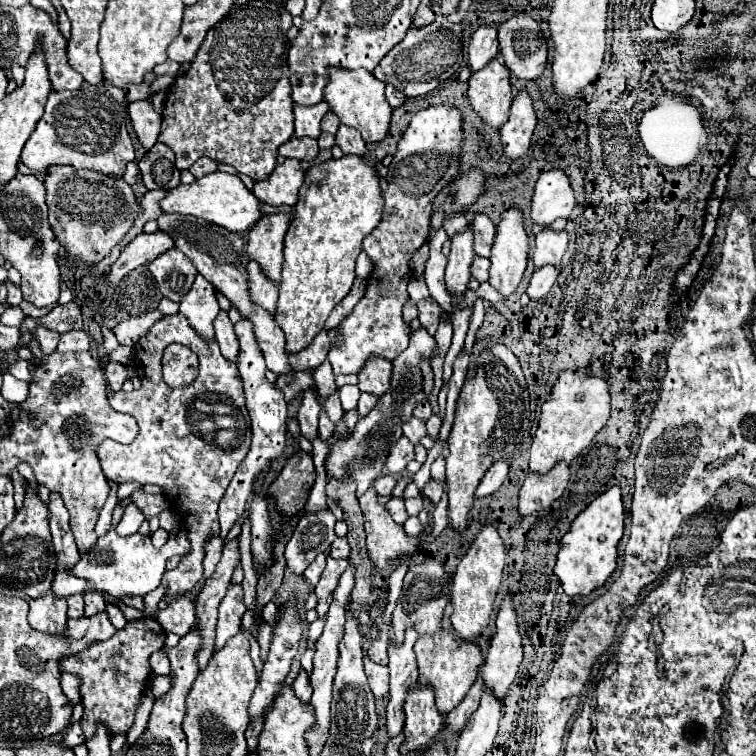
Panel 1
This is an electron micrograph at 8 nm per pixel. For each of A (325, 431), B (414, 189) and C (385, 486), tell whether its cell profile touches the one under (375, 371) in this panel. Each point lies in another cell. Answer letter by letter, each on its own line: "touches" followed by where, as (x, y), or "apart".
A: apart
B: touches (371, 357)
C: apart

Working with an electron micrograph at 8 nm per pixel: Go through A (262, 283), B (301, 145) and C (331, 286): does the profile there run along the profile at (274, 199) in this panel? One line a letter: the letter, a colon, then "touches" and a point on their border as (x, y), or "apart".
A: apart
B: touches (294, 159)
C: touches (300, 188)

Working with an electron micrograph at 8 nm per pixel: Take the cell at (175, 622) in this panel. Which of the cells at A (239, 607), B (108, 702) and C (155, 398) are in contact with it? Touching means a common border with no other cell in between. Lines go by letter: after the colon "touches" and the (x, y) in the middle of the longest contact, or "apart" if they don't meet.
A: apart
B: touches (160, 624)
C: touches (181, 594)

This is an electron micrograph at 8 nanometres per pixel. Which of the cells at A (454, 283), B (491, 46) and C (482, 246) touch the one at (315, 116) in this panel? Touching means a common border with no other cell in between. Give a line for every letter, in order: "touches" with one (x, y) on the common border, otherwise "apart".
A: apart
B: apart
C: apart

